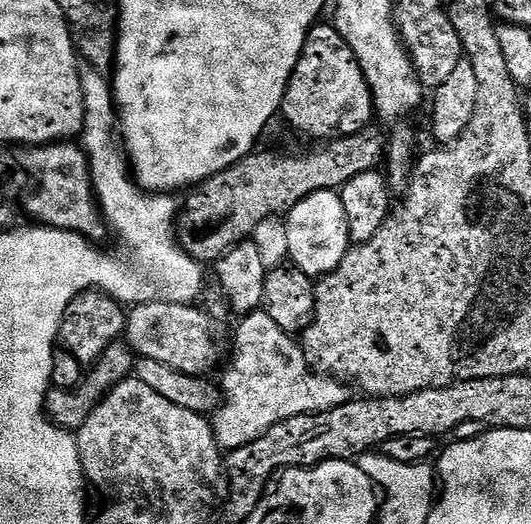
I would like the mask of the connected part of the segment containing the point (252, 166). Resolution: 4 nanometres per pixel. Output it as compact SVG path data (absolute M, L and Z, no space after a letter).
M371 124L352 136L335 138L323 145L326 146L323 150L310 150L299 158L259 149L224 168L224 172L204 180L185 195L186 202L184 198L178 207L174 224L178 247L194 262L213 264L224 252L253 236L264 220L282 218L296 208L300 200L321 190L341 191L352 176L379 169L388 154L388 138L376 127Z

